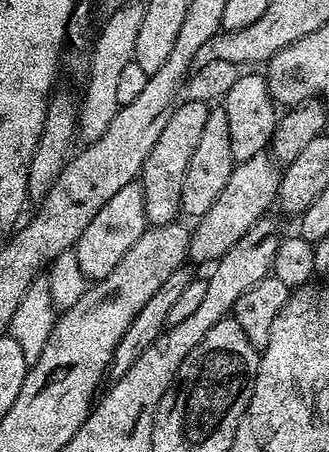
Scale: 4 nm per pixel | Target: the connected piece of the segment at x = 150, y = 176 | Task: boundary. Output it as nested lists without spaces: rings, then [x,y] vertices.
[[[185,99],[168,113],[166,126],[162,126],[162,134],[158,134],[158,142],[154,142],[154,150],[150,150],[138,177],[138,183],[144,188],[149,225],[170,224],[181,215],[180,199],[182,182],[186,182],[186,166],[190,166],[190,157],[198,146],[202,129],[206,127],[209,111],[205,101]]]

